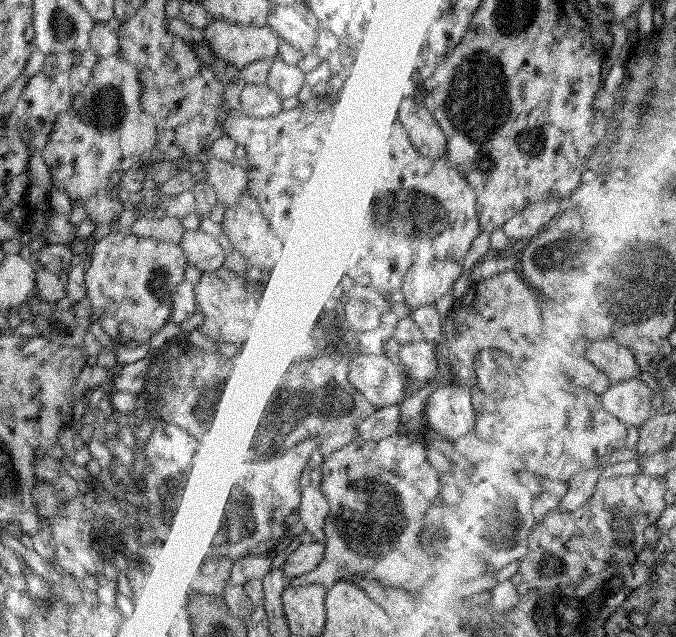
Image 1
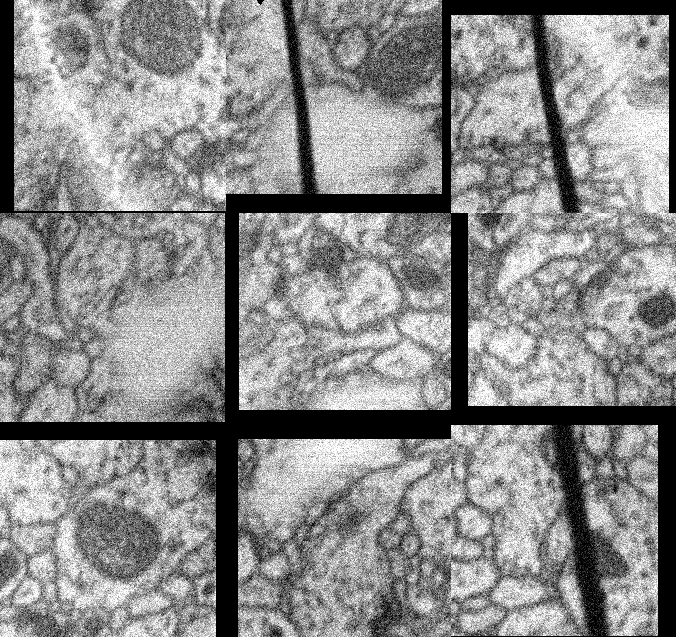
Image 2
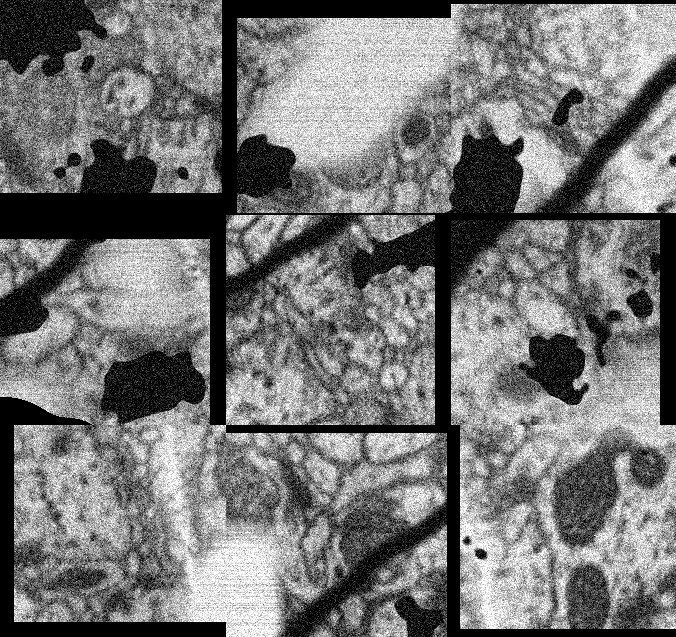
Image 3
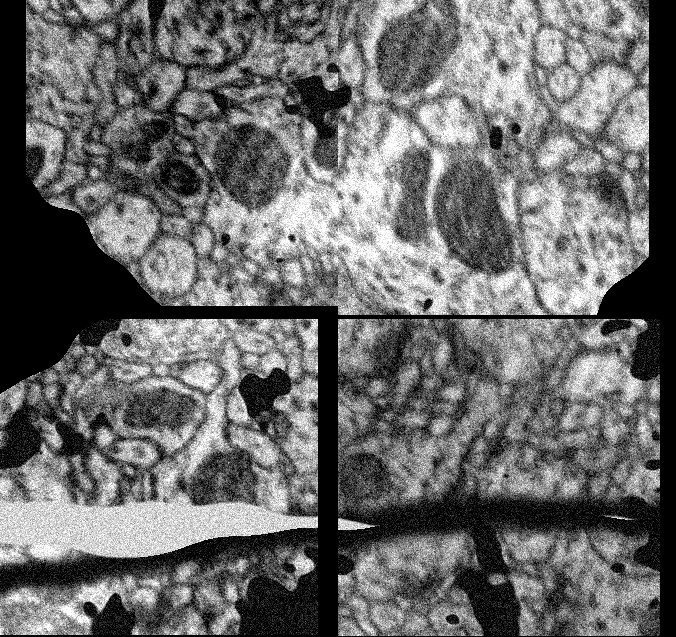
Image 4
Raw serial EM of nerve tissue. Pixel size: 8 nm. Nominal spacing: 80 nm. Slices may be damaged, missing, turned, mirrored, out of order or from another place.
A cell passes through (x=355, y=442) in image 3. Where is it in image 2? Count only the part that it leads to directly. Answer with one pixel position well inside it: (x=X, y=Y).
(x=352, y=48)

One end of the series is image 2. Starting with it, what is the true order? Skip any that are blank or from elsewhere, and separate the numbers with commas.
2, 4, 1, 3

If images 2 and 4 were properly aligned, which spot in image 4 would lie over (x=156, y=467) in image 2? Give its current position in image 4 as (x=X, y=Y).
(x=599, y=590)

